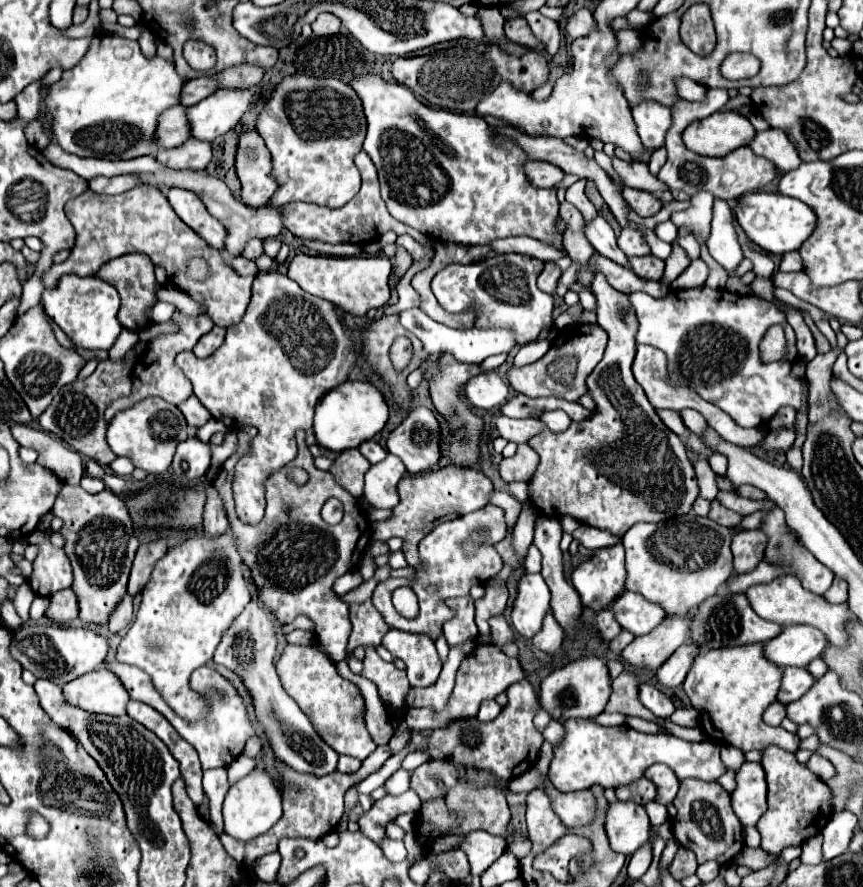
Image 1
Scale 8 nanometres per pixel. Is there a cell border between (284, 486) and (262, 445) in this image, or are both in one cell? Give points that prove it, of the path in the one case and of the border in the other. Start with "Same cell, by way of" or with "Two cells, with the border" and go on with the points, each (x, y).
Two cells, with the border (262, 519), (266, 509), (266, 480), (274, 472), (295, 460), (297, 456), (295, 435), (299, 430)

